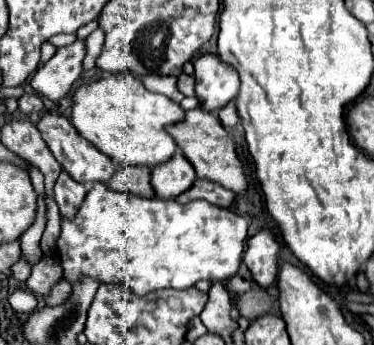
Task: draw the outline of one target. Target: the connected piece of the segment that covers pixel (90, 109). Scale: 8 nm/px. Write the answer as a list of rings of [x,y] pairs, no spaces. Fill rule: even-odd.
[[[133,73],[99,79],[91,85],[79,87],[73,95],[71,123],[77,127],[81,137],[93,141],[101,153],[109,155],[119,165],[157,167],[169,161],[175,155],[177,145],[165,127],[183,119],[185,111],[179,103],[165,95],[147,91]]]

